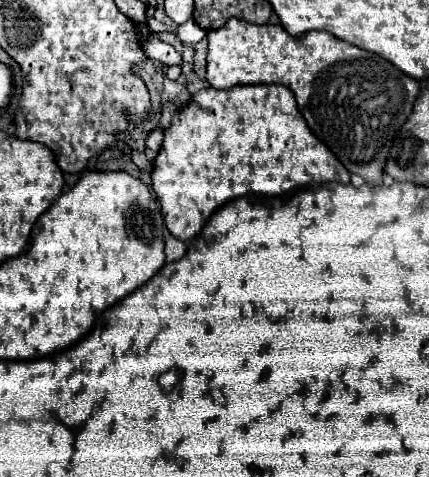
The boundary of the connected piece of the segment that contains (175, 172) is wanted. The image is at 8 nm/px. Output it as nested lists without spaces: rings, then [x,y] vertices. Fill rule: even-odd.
[[[257,84],[257,86],[235,86],[231,90],[203,88],[189,104],[185,104],[165,130],[163,148],[153,162],[153,190],[161,204],[161,214],[169,232],[189,242],[207,224],[209,216],[225,202],[245,194],[267,194],[283,196],[301,186],[327,184],[327,182],[349,182],[349,172],[335,160],[335,154],[307,128],[295,96],[287,86],[281,84]]]

